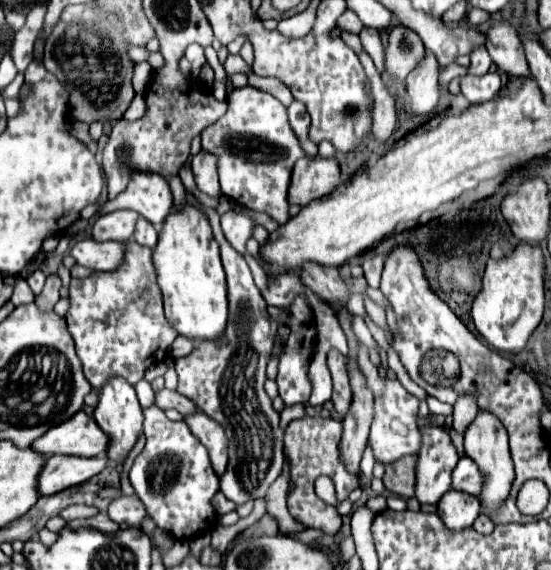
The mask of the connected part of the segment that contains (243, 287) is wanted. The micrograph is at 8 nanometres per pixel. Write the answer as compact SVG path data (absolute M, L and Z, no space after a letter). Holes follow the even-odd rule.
M196 203L198 209L208 217L214 239L220 245L222 265L228 281L228 303L230 317L224 335L222 347L216 343L196 343L194 351L186 357L176 359L178 387L176 391L190 401L200 411L206 411L212 419L222 423L230 441L230 459L226 473L220 479L220 491L226 499L242 505L246 501L254 501L266 495L268 487L282 473L284 455L282 453L282 431L278 427L280 415L272 409L272 401L264 391L266 381L266 365L270 361L270 347L274 339L274 319L266 311L266 301L256 287L252 273L242 255L238 255L226 241L220 229L220 217L214 209L206 209ZM222 373L224 373L224 395L222 395ZM256 385L256 387L254 387Z

